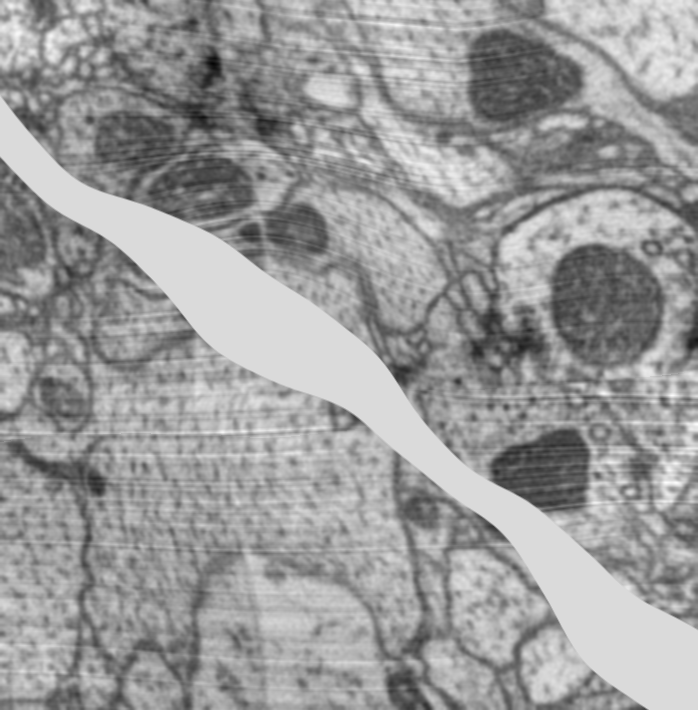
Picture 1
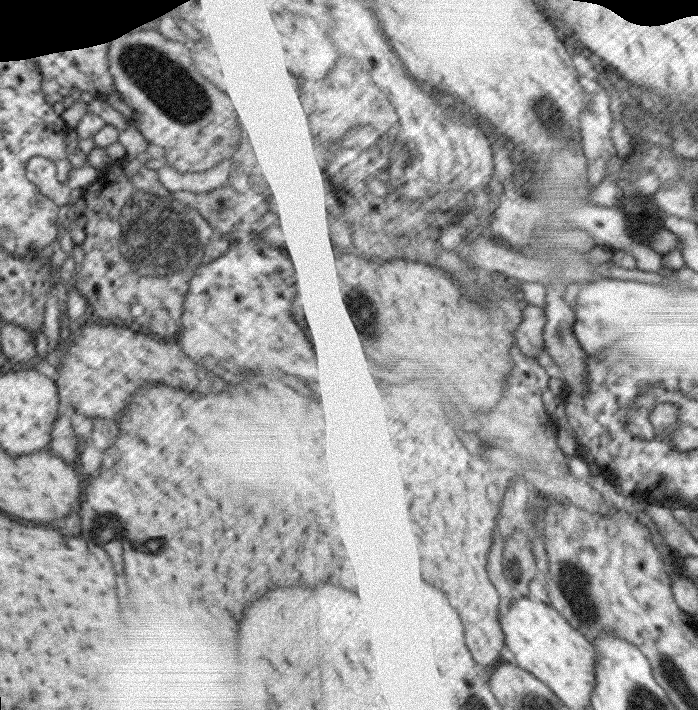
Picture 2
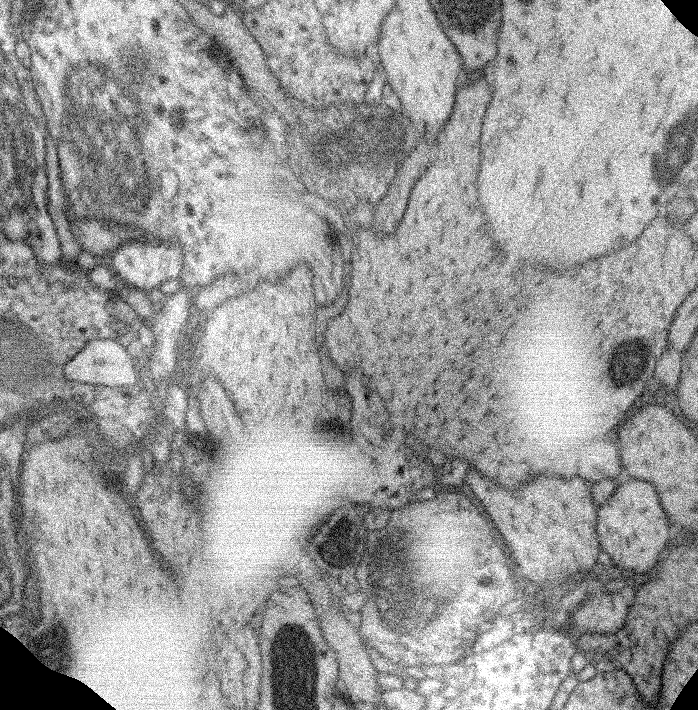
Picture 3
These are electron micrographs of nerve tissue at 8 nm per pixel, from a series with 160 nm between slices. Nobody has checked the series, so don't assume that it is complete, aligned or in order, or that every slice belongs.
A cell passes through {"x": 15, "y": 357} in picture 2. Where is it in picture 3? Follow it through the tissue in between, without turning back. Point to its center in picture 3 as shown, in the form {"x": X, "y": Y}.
{"x": 604, "y": 613}

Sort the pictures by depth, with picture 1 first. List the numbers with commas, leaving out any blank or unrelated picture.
1, 2, 3

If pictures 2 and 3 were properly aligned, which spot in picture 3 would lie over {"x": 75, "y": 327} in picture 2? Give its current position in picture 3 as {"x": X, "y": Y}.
{"x": 543, "y": 549}

